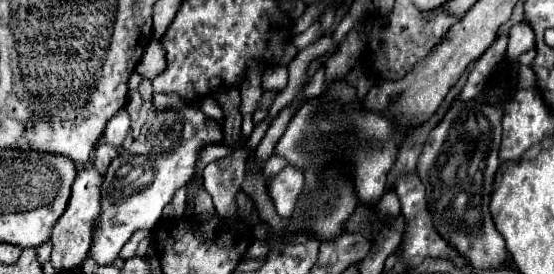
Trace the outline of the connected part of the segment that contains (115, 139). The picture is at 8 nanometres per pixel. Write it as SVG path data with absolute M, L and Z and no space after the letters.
M123 107L123 111L119 111L119 115L115 115L115 117L107 123L107 127L105 127L105 135L107 135L109 145L121 147L125 135L129 133L129 123L131 123L131 121L129 121L129 113L127 113L127 109Z

